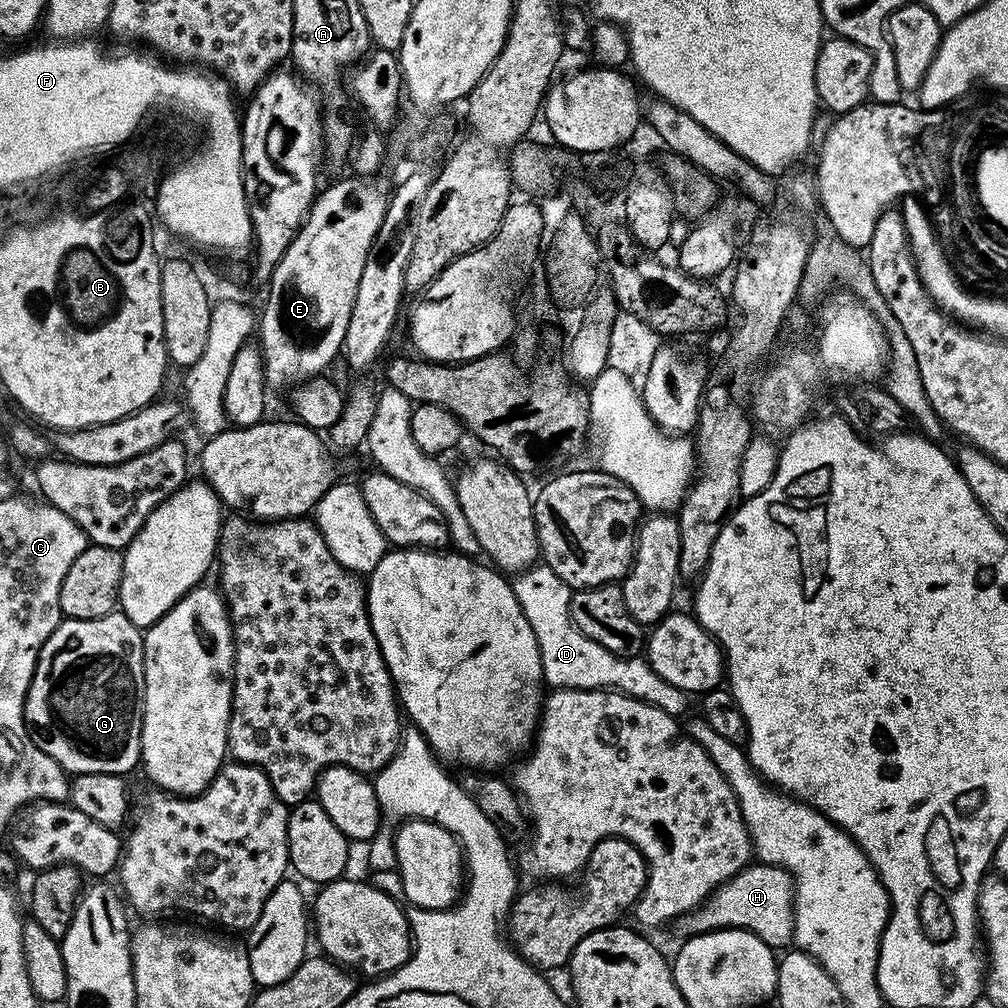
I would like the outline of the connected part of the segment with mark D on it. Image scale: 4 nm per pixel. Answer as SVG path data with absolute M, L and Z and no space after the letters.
M540 562L531 568L523 569L511 581L514 594L530 622L536 635L540 651L540 671L545 685L552 684L557 688L581 688L582 690L615 690L625 696L633 696L645 700L647 704L667 705L672 696L670 711L673 716L680 718L688 708L689 693L680 688L670 687L660 675L648 664L647 659L640 656L615 656L606 650L594 638L586 638L582 630L572 621L570 602L573 588L566 586L554 570Z

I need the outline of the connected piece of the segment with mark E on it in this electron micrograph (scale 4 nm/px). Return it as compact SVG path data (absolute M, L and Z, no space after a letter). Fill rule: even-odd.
M352 180L332 184L316 196L306 219L273 270L267 285L268 301L264 313L258 316L258 343L264 356L265 378L273 389L291 380L303 382L327 373L324 371L331 366L332 359L341 355L367 252L372 250L380 232L389 201L390 192L386 189L363 188Z

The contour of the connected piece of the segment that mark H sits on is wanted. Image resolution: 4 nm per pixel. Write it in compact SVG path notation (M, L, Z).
M753 862L727 884L717 888L707 903L675 921L674 928L684 938L739 928L757 935L773 950L787 949L796 934L796 882L784 868Z

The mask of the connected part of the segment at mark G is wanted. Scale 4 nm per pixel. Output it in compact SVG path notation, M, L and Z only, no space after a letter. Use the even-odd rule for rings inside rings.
M123 611L111 612L108 616L93 620L61 619L60 625L50 634L50 638L42 646L40 657L36 659L36 669L28 687L28 697L24 699L24 723L28 732L43 752L50 754L54 762L64 767L65 772L75 775L108 774L119 776L127 774L132 767L140 764L140 735L142 734L142 718L144 717L144 638L141 629L124 616Z

